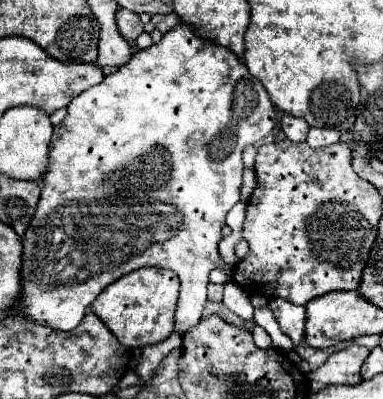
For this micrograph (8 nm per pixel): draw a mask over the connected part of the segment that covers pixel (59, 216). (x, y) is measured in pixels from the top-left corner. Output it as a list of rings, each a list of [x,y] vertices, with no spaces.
[[[179,23],[173,29],[169,29],[159,43],[153,43],[147,49],[139,49],[133,53],[129,63],[121,65],[115,73],[109,73],[99,85],[89,87],[81,95],[77,95],[69,107],[67,107],[67,117],[63,119],[61,125],[55,127],[53,139],[51,139],[51,151],[49,151],[49,169],[43,177],[43,191],[41,199],[35,211],[35,217],[25,233],[23,241],[23,267],[21,267],[21,277],[23,277],[23,291],[21,291],[21,307],[25,309],[25,317],[37,321],[37,323],[47,323],[53,329],[59,331],[73,331],[85,311],[91,307],[95,297],[113,281],[121,279],[123,275],[141,269],[141,267],[159,267],[159,269],[171,269],[177,273],[181,279],[181,291],[179,291],[179,301],[177,301],[177,311],[175,311],[175,331],[185,335],[189,327],[195,327],[197,321],[203,315],[203,305],[205,305],[205,287],[207,287],[207,277],[209,271],[215,267],[225,267],[229,269],[219,253],[217,245],[221,241],[221,229],[225,227],[225,217],[229,209],[241,201],[241,175],[243,175],[243,161],[241,153],[247,145],[253,145],[261,139],[265,139],[275,127],[275,107],[269,99],[269,93],[257,81],[247,67],[239,61],[233,51],[227,47],[217,47],[215,43],[209,43],[209,39],[201,39],[193,31],[193,27]]]

